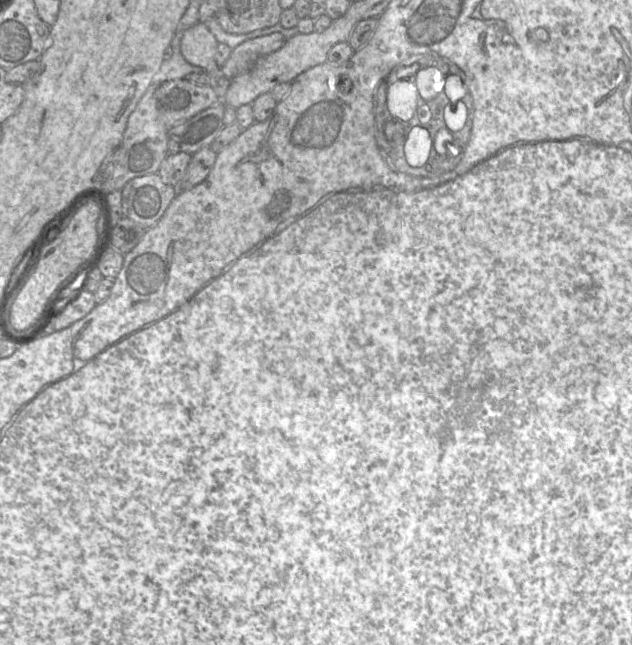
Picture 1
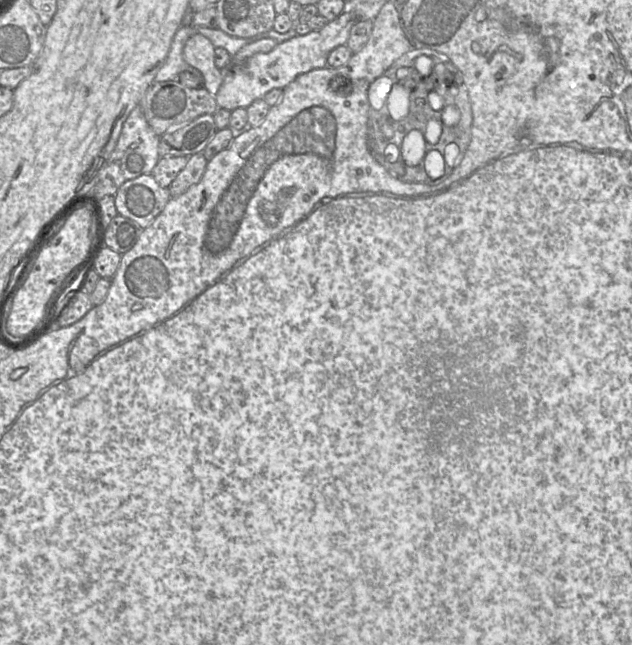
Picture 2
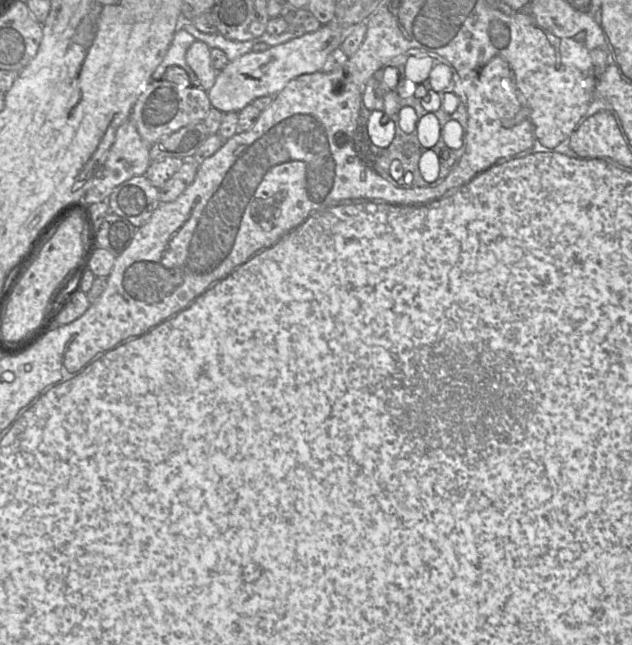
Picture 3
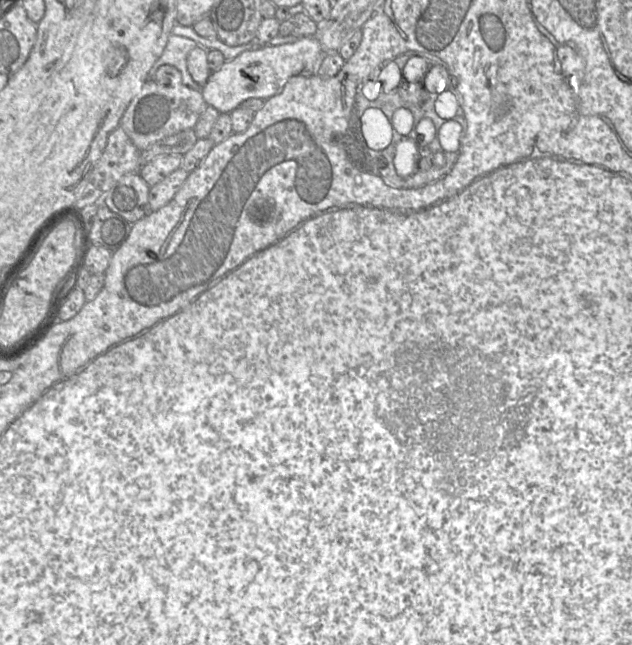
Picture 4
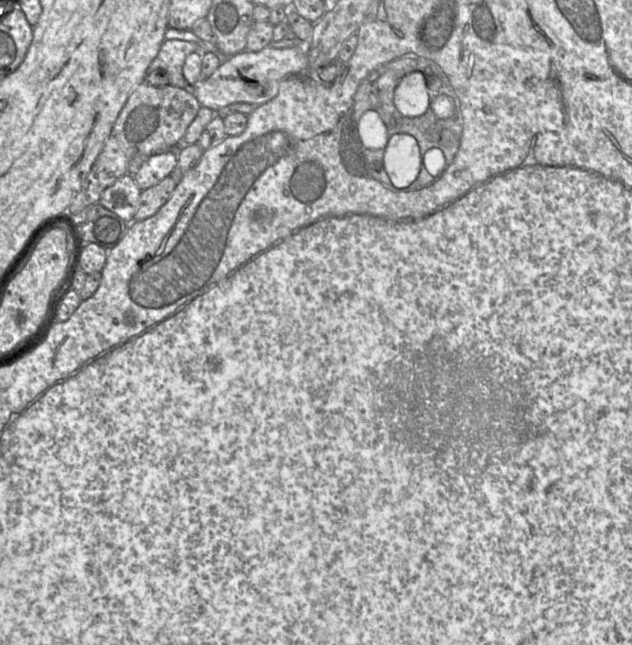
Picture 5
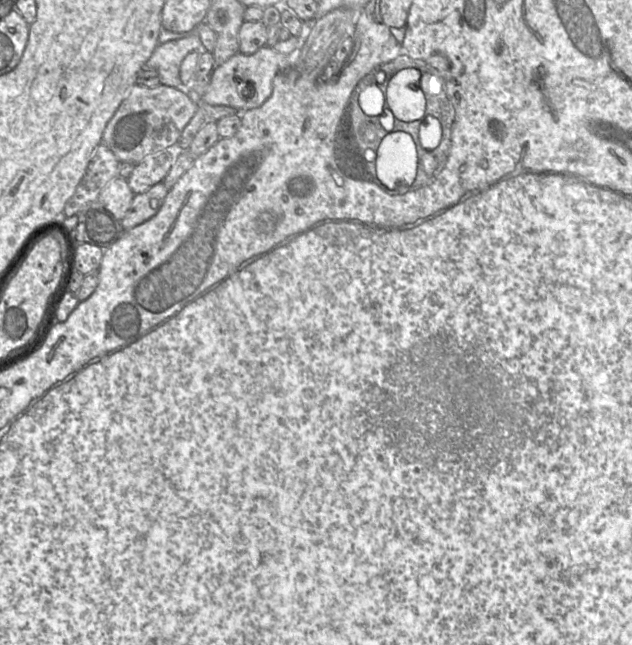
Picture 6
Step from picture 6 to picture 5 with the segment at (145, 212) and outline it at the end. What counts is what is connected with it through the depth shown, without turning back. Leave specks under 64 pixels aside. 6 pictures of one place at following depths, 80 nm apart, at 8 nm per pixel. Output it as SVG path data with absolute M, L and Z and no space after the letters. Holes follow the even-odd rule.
M168 176L157 185L142 190L134 221L142 221L156 214L168 201L178 182L172 176Z

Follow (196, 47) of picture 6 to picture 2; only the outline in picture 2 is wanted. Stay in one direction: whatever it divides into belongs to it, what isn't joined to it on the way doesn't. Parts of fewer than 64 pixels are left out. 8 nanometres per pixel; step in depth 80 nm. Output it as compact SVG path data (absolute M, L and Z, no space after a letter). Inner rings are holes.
M182 24L173 37L167 58L157 72L154 82L178 81L181 72L190 72L194 76L203 77L199 70L190 66L183 58L183 48L189 37L196 34L194 25Z

